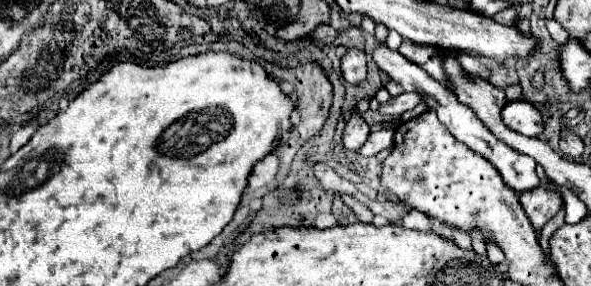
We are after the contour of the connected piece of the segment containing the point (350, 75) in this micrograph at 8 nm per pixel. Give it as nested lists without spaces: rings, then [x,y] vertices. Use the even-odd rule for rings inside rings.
[[[348,49],[342,57],[342,75],[348,83],[356,85],[366,79],[366,55],[360,49]]]

